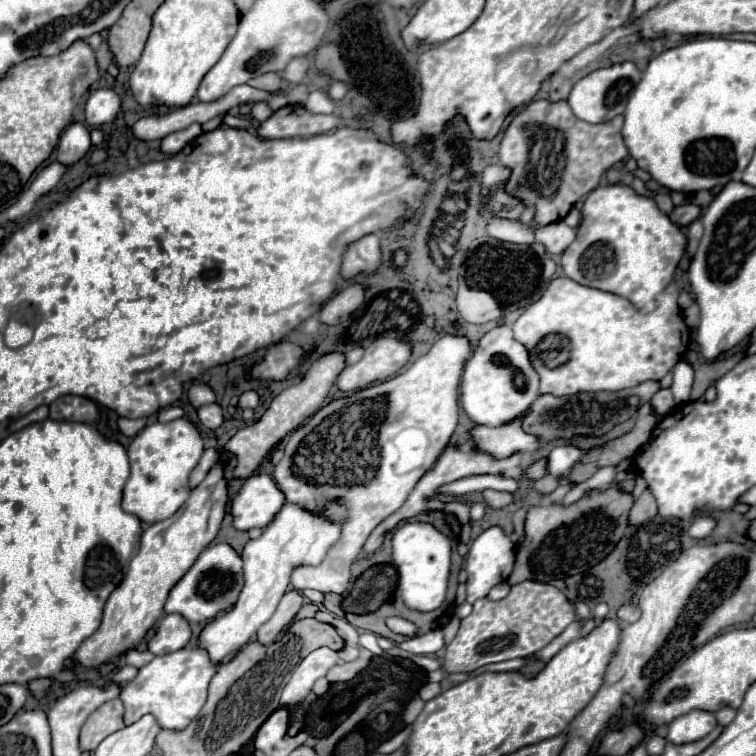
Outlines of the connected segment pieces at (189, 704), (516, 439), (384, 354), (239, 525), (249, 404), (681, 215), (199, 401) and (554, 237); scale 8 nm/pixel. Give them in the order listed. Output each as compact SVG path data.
M190 624L192 636L188 644L171 654L155 656L149 664L139 668L139 674L123 688L121 700L125 704L125 724L137 722L143 714L153 714L161 728L183 730L201 710L207 698L207 686L217 666L207 658L207 652L199 648L199 635L203 624Z
M511 420L509 424L501 424L497 428L475 426L471 434L471 444L483 452L493 454L495 458L505 458L513 452L533 454L539 448L537 438L523 432L519 420Z
M377 338L373 344L367 346L365 350L365 356L357 362L357 364L351 364L347 366L339 378L337 378L337 386L339 390L343 392L357 392L359 388L367 388L371 386L373 382L385 382L393 376L399 374L399 370L407 364L409 360L409 352L411 352L411 344L407 340L395 340L395 338Z
M253 474L231 498L233 526L237 530L265 528L283 504L285 496L277 488L273 478L267 474Z
M247 390L247 392L243 392L241 396L239 396L239 408L241 410L245 410L245 408L255 408L259 404L259 396L257 396L257 392L255 390Z
M693 204L679 206L669 214L669 218L677 226L689 226L695 218L699 218L699 206L693 206Z
M193 384L187 392L189 396L189 402L195 410L199 410L201 406L207 406L207 404L213 404L215 402L215 394L213 390L207 386L207 384Z
M563 220L535 230L535 240L543 242L547 252L551 254L563 254L573 244L575 236L577 236L575 230L569 228Z

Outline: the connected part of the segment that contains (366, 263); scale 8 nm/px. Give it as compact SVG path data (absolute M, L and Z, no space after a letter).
M367 234L365 238L359 238L357 242L345 248L341 262L341 276L353 278L363 270L375 270L379 262L381 262L379 238L377 234Z

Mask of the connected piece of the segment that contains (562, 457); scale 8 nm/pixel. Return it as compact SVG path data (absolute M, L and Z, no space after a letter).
M557 446L551 450L549 458L547 458L547 470L551 474L559 474L563 476L561 484L567 484L569 478L567 478L567 472L571 470L571 466L583 456L583 450L575 448L575 446Z

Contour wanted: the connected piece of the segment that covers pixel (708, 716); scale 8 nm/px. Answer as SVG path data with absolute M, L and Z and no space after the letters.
M693 710L685 716L675 718L669 724L669 734L667 740L673 744L687 744L705 738L713 728L717 726L715 714L705 712L705 710Z

